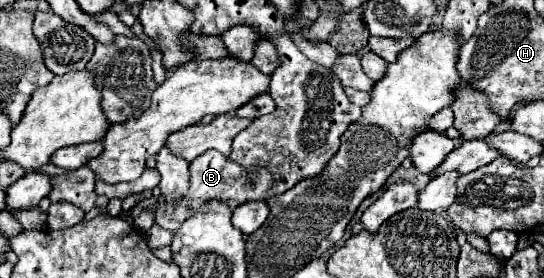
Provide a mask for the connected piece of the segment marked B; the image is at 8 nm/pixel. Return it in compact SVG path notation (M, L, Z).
M208 150L202 156L198 156L196 160L192 160L190 186L188 186L186 194L182 196L182 200L178 200L173 205L161 202L156 210L155 222L170 232L176 232L180 228L180 224L184 222L184 218L190 218L204 202L208 202L212 198L222 200L224 204L228 204L230 210L234 210L236 206L240 206L248 200L262 200L264 194L268 192L268 186L272 186L272 176L268 174L268 170L244 170L242 166L228 162L228 158L224 154L220 154L216 150Z

